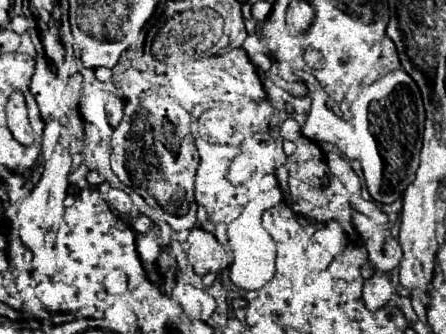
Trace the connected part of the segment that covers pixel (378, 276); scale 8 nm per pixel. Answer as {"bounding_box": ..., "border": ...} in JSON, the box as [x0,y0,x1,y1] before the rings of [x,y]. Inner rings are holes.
{"bounding_box":[363,272,393,310],"border":[[[375,272],[371,278],[365,280],[365,284],[363,284],[363,300],[365,300],[367,308],[377,310],[385,302],[389,302],[391,296],[393,296],[393,286],[391,286],[389,278],[383,272]]]}

